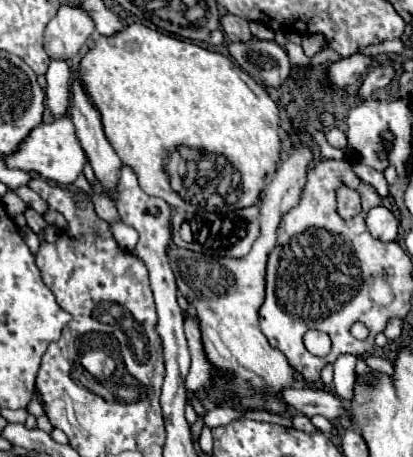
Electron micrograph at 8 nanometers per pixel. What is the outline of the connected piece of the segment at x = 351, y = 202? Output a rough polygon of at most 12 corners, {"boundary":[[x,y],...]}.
{"boundary":[[337,190],[337,214],[351,220],[361,212],[359,192]]}

